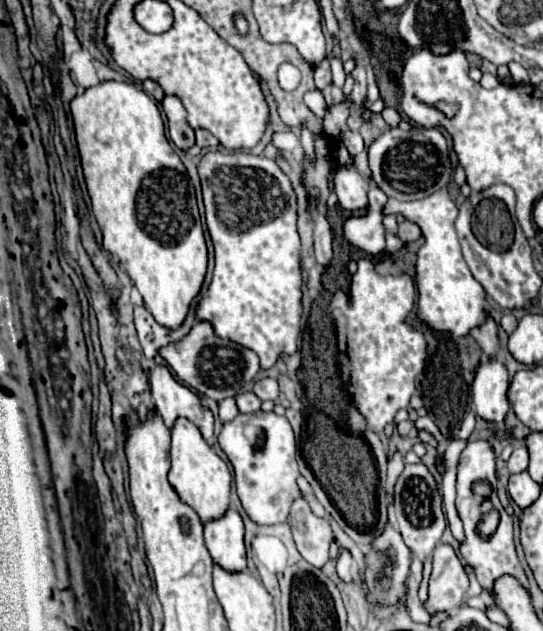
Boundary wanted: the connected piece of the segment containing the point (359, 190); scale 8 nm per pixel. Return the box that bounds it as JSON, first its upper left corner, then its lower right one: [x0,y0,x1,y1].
[331,167,367,211]

